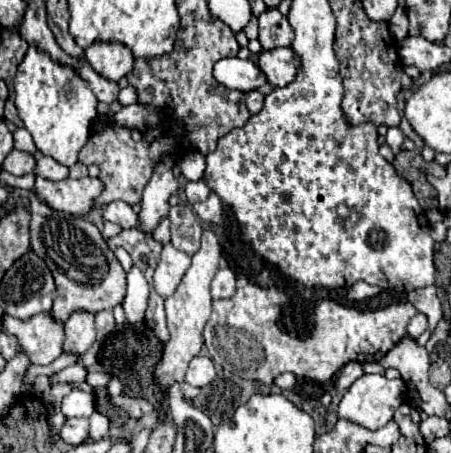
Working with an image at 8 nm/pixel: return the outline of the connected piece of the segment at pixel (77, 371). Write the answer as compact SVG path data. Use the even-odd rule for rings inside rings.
M70 365L70 367L66 367L66 369L62 369L60 373L56 373L52 379L56 379L56 381L60 381L60 383L70 383L70 381L76 381L76 383L82 383L82 381L86 381L86 375L88 375L88 371L86 371L86 367L84 365Z

